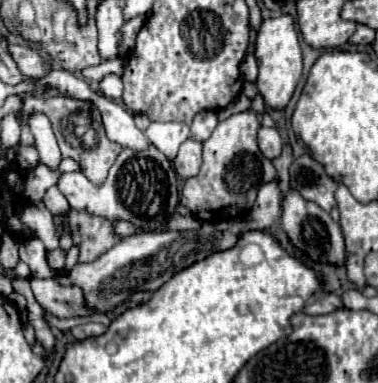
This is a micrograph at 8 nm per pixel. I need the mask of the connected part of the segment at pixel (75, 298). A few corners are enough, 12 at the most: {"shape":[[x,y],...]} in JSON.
{"shape":[[31,279],[37,303],[55,317],[91,315],[81,289]]}

